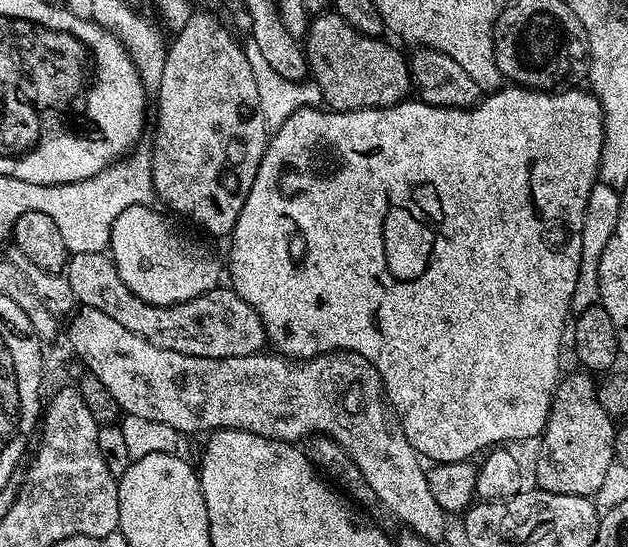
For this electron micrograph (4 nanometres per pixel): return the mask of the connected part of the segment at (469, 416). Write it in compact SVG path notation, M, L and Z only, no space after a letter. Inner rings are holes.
M503 85L503 86L501 86L501 87L499 87L499 88L498 88L498 90L497 90L497 91L491 91L491 92L489 92L489 94L487 94L487 95L486 95L486 96L485 96L485 97L482 97L482 98L479 98L479 100L478 100L478 102L477 102L477 103L475 103L475 104L474 104L474 106L473 106L473 107L437 107L437 106L436 106L436 105L428 105L428 104L427 104L427 103L423 103L423 102L421 102L421 101L413 101L413 102L414 102L414 103L410 103L410 102L411 102L411 101L403 101L403 102L400 102L400 103L393 103L393 104L392 104L392 105L391 105L391 107L363 107L363 108L362 108L362 110L360 110L360 111L332 111L332 110L329 110L329 109L323 109L323 108L322 108L322 107L321 107L321 106L318 106L318 105L317 105L317 106L315 106L315 107L308 107L308 106L306 106L306 107L304 107L304 108L301 108L301 109L299 109L299 111L298 111L298 112L294 112L294 113L292 113L292 115L291 115L291 116L290 116L290 117L288 117L288 119L287 119L287 120L286 120L286 121L284 121L284 123L283 123L283 124L281 124L281 125L280 125L280 126L279 126L279 127L277 127L277 128L276 128L276 130L275 130L275 131L274 131L274 132L273 132L273 134L271 134L271 135L270 135L270 136L269 136L269 139L268 139L268 142L267 142L267 145L266 145L266 152L265 152L265 153L264 153L264 154L263 154L263 155L262 155L262 160L261 160L261 161L260 161L260 165L259 165L259 166L258 166L258 172L257 172L257 173L256 173L256 181L252 181L252 189L248 189L248 197L247 197L247 198L246 198L246 200L245 200L245 201L244 201L244 209L240 209L240 217L239 217L239 218L238 218L238 220L237 220L237 221L236 221L236 225L235 225L235 226L234 226L234 230L233 230L233 231L231 231L231 232L230 232L230 234L229 234L229 236L228 236L228 242L230 242L230 280L228 280L228 283L229 283L229 286L230 286L230 287L231 287L231 288L232 288L232 290L234 290L234 292L236 292L236 293L237 293L237 295L238 295L238 296L239 296L239 297L241 297L241 298L242 298L242 299L243 299L243 300L244 300L244 301L248 301L248 305L252 305L252 309L256 309L256 313L257 313L257 314L258 314L258 316L259 316L259 317L260 317L260 321L261 321L261 322L262 322L262 324L263 324L263 325L264 325L264 329L265 329L265 330L266 330L266 337L267 337L267 340L268 340L268 343L269 343L269 346L270 346L270 347L271 347L271 348L273 348L273 350L274 350L274 351L275 351L275 352L277 352L277 354L280 354L280 355L284 355L284 356L286 356L286 358L287 358L287 359L296 359L296 360L300 360L300 359L311 359L311 358L312 358L312 357L316 357L316 356L317 356L317 355L326 355L326 354L327 354L327 353L329 353L329 352L330 352L330 351L355 351L355 352L356 352L356 353L360 353L360 354L361 354L361 355L363 355L363 356L364 356L364 357L368 357L368 361L372 361L372 365L376 365L376 369L377 369L377 370L378 370L378 372L379 372L379 373L380 373L380 377L381 377L381 378L382 378L382 386L383 386L383 387L385 387L385 389L386 389L386 398L387 398L387 400L388 400L388 402L389 402L389 404L390 404L390 406L391 406L391 407L393 407L393 408L394 408L394 413L395 413L395 415L397 415L397 417L398 417L398 421L399 421L399 423L401 423L401 425L402 425L402 428L403 428L403 429L404 429L404 433L405 433L405 434L406 434L406 436L407 436L407 437L408 437L408 441L409 441L409 442L410 442L410 443L411 443L411 444L412 444L412 445L413 445L413 447L414 447L414 448L415 448L415 449L417 449L417 450L418 450L418 454L419 454L419 456L421 456L421 458L422 458L422 459L423 459L423 460L426 460L426 461L429 461L429 459L431 459L431 460L430 460L430 461L429 461L429 462L430 462L430 463L431 463L431 464L434 464L434 465L437 465L437 464L440 464L440 463L465 463L465 462L467 462L467 461L470 461L470 460L473 460L473 459L474 459L474 458L475 458L475 457L474 457L474 456L473 456L473 455L474 455L474 454L476 454L476 455L475 455L475 456L477 456L477 455L478 455L478 454L479 454L479 453L482 453L482 452L485 452L485 451L486 451L486 450L487 450L487 449L490 449L490 448L493 448L493 447L494 447L494 446L495 446L495 445L506 445L506 444L509 444L509 442L508 442L508 441L509 441L509 439L534 439L534 440L537 440L537 439L538 439L538 438L539 438L539 436L541 436L541 434L542 434L542 432L543 432L543 431L545 431L545 429L546 429L546 422L547 422L547 421L548 421L548 417L549 417L549 416L550 416L550 406L551 406L551 405L552 405L552 397L553 397L553 396L554 396L554 391L555 391L555 390L556 390L556 389L557 389L557 387L558 387L558 380L559 380L559 378L560 378L560 372L561 372L561 371L562 371L562 370L563 370L563 368L562 368L562 369L561 369L561 367L562 367L562 334L564 334L564 333L565 333L565 331L566 331L566 334L567 334L567 331L568 331L568 320L569 320L569 319L570 319L570 318L571 318L571 315L572 315L572 312L571 312L571 310L570 310L570 302L571 302L571 301L572 301L572 297L573 297L573 293L574 293L574 292L575 292L575 291L576 291L576 285L577 285L577 279L578 279L578 274L579 274L579 273L580 273L580 272L581 272L581 269L580 269L580 233L581 233L581 232L582 232L582 230L583 230L583 229L584 229L584 213L585 213L585 212L586 212L586 210L587 210L587 209L588 209L588 195L589 195L589 194L590 194L590 193L592 193L592 189L593 189L593 188L594 188L594 186L596 186L596 184L597 184L597 183L599 183L599 182L600 182L600 172L601 172L601 169L602 169L602 147L603 147L603 146L604 146L604 144L605 144L605 143L606 143L606 126L605 126L605 125L604 125L604 117L605 117L605 116L606 116L606 114L604 114L604 112L602 112L602 106L601 106L601 105L600 105L600 101L599 101L599 100L598 100L598 99L597 99L597 98L596 98L596 97L595 97L595 96L594 96L594 94L592 94L592 93L591 93L591 92L590 92L590 91L589 91L589 90L586 90L586 91L574 91L574 90L578 90L578 89L555 89L555 90L553 90L553 91L533 91L533 89L531 89L531 88L530 88L530 87L519 87L519 86L517 86L517 85Z

